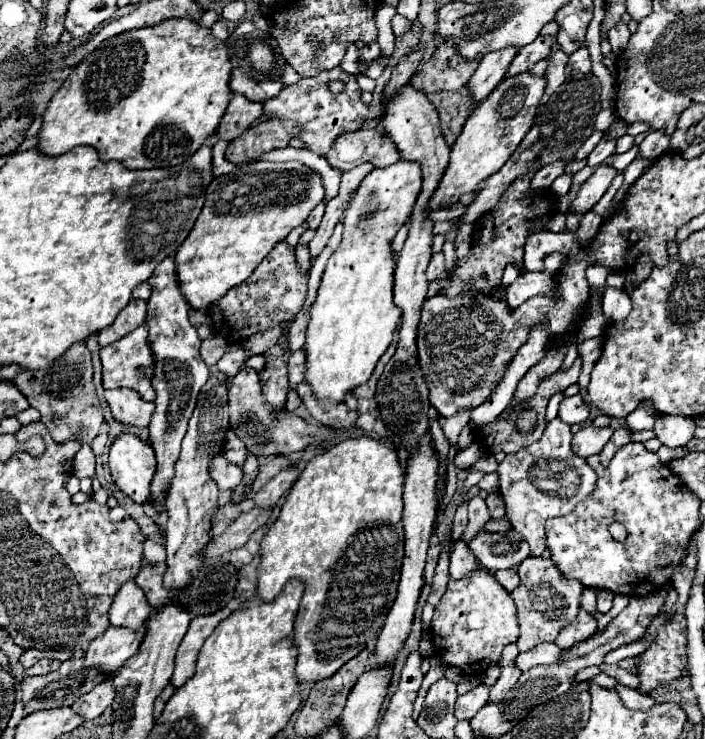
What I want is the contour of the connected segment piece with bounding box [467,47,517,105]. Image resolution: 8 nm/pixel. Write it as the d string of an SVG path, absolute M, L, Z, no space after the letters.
M509 47L503 51L489 53L481 59L479 67L471 75L471 81L467 83L467 89L471 89L471 97L475 97L475 105L481 103L497 87L497 83L505 75L509 63L513 61L515 53L517 53L517 49Z

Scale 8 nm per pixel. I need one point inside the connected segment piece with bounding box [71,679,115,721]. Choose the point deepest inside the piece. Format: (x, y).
(91, 705)

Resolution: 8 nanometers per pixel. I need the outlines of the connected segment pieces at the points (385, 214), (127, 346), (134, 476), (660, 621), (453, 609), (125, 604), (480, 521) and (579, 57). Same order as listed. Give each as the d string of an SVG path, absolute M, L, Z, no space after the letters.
M397 161L385 169L373 169L355 191L351 199L345 219L343 219L343 239L337 251L329 257L321 287L317 291L317 299L309 309L309 323L305 331L305 379L313 391L315 399L333 399L343 401L349 391L369 381L375 371L377 361L387 351L393 341L393 333L399 325L401 311L393 303L393 269L395 259L389 247L391 237L399 231L399 227L409 219L415 199L421 189L421 169L411 161Z
M147 321L139 325L139 329L133 329L127 333L127 337L121 337L119 341L107 345L101 349L101 363L103 363L103 387L105 389L115 389L115 387L129 387L135 389L143 399L153 401L155 391L153 391L153 373L155 373L155 357L151 351L151 345L147 341L149 329Z
M121 433L109 451L115 485L135 503L149 501L149 483L155 473L153 447L137 435Z
M675 613L671 619L655 617L651 621L651 625L647 627L645 637L641 637L641 641L647 639L647 637L655 637L655 639L651 641L651 645L641 655L635 657L635 667L637 667L637 677L639 677L639 687L637 687L639 693L649 693L657 687L671 685L673 681L681 679L685 675L685 669L687 669L685 617L681 613Z
M481 565L475 571L471 571L467 577L463 577L463 579L449 579L447 591L443 593L439 605L435 607L435 615L433 615L431 625L433 625L433 647L435 647L435 653L443 659L445 665L455 665L467 675L485 673L493 663L497 663L501 659L503 647L507 643L513 643L517 639L517 635L519 635L517 611L515 611L513 599L495 581L495 577L487 569L483 569Z
M129 579L119 593L115 595L115 601L109 609L109 619L113 627L125 627L125 629L137 629L143 627L149 615L153 613L151 605L145 599L145 593Z
M481 497L469 499L469 523L467 523L467 529L465 529L465 533L463 533L461 539L463 539L463 541L473 539L473 537L483 529L483 525L485 525L489 519L491 519L491 515L489 515L489 511L487 511L485 501L483 501Z
M579 47L571 57L569 57L569 63L567 63L569 69L577 69L577 71L591 71L591 61L589 61L589 51L587 47Z

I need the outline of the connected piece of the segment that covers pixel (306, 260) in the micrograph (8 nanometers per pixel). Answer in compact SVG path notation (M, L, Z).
M308 244L299 245L299 247L295 249L295 257L297 257L299 269L305 269L305 271L311 269L311 255L309 255Z

